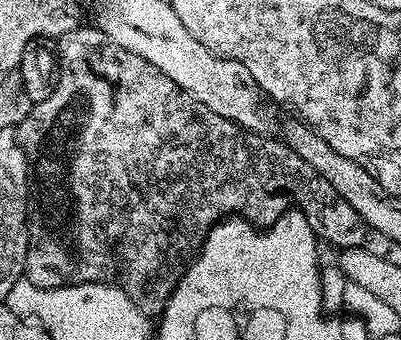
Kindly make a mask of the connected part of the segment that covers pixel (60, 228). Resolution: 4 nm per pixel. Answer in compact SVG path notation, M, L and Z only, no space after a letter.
M75 27L62 34L56 41L56 76L52 82L49 95L43 101L35 101L30 106L28 119L20 123L16 130L18 144L28 151L28 176L30 182L30 207L28 220L30 234L28 235L28 255L26 256L25 280L30 281L41 289L59 289L65 285L83 285L98 281L101 285L115 285L123 289L136 303L136 307L147 315L161 314L166 300L172 295L172 291L178 285L178 280L186 274L186 267L194 260L206 232L217 225L219 221L233 215L235 218L250 222L255 227L271 225L280 214L293 207L299 209L308 219L308 227L312 227L315 235L320 234L321 240L330 245L335 245L335 250L365 249L368 241L362 236L368 233L368 226L363 217L354 210L352 203L344 199L320 175L311 169L296 151L292 151L289 145L281 140L269 141L266 135L259 136L258 149L246 142L247 134L236 123L216 115L216 111L208 111L199 101L195 101L164 71L160 71L151 63L145 62L138 55L130 54L123 47L113 45L109 39L97 27L82 29Z

